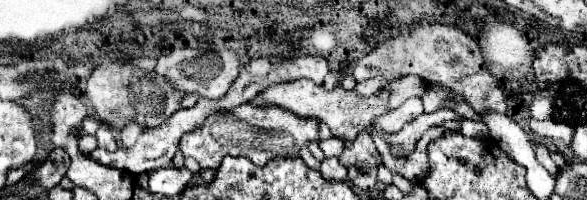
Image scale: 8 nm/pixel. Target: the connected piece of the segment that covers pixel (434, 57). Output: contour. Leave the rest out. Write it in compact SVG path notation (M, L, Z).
M419 20L415 28L411 30L403 30L399 32L395 38L389 38L389 40L383 40L383 42L377 42L377 48L373 48L367 56L363 56L363 60L357 64L353 76L357 78L357 82L361 80L367 80L367 78L373 78L375 74L381 74L385 76L387 80L395 80L395 78L401 78L401 76L407 76L407 74L417 74L419 78L423 78L427 84L443 84L447 88L451 88L457 96L463 96L475 112L483 110L483 108L491 108L491 110L497 110L497 112L505 112L507 110L507 102L505 102L505 96L497 84L497 80L489 74L487 66L485 66L485 60L481 56L481 50L479 50L479 44L467 36L463 30L455 28L455 26L447 26L447 24L429 24L427 20Z

